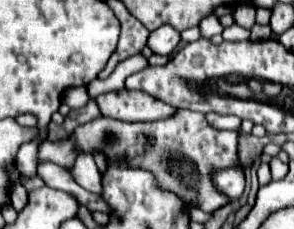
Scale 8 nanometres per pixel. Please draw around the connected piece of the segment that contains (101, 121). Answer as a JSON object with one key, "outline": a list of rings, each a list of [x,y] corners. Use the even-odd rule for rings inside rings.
{"outline":[[[182,111],[172,115],[170,119],[154,121],[154,123],[124,123],[110,117],[98,117],[92,123],[78,125],[76,133],[62,141],[42,141],[38,147],[38,161],[58,163],[66,169],[72,167],[78,151],[102,149],[106,157],[126,155],[134,165],[148,167],[154,171],[154,177],[162,187],[170,187],[170,191],[178,191],[186,201],[192,201],[202,211],[216,211],[226,205],[228,199],[222,199],[214,187],[210,187],[210,167],[228,167],[238,161],[238,135],[234,131],[218,131],[210,127],[202,113]],[[108,135],[118,135],[118,143],[106,141]]]}

